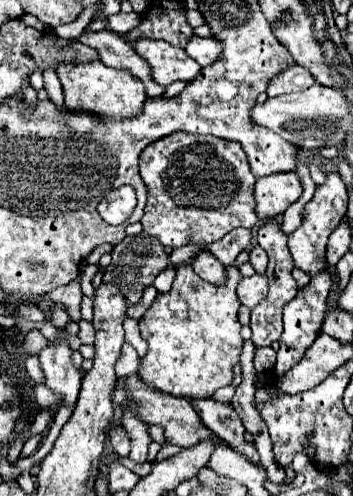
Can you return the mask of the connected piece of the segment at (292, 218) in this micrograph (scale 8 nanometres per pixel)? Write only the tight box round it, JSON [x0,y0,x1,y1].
[282,162,316,234]

